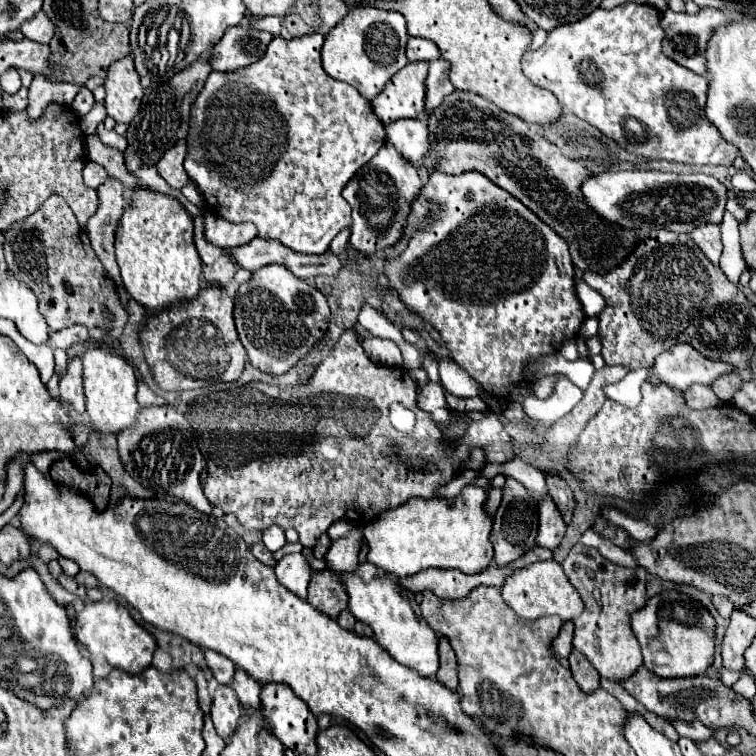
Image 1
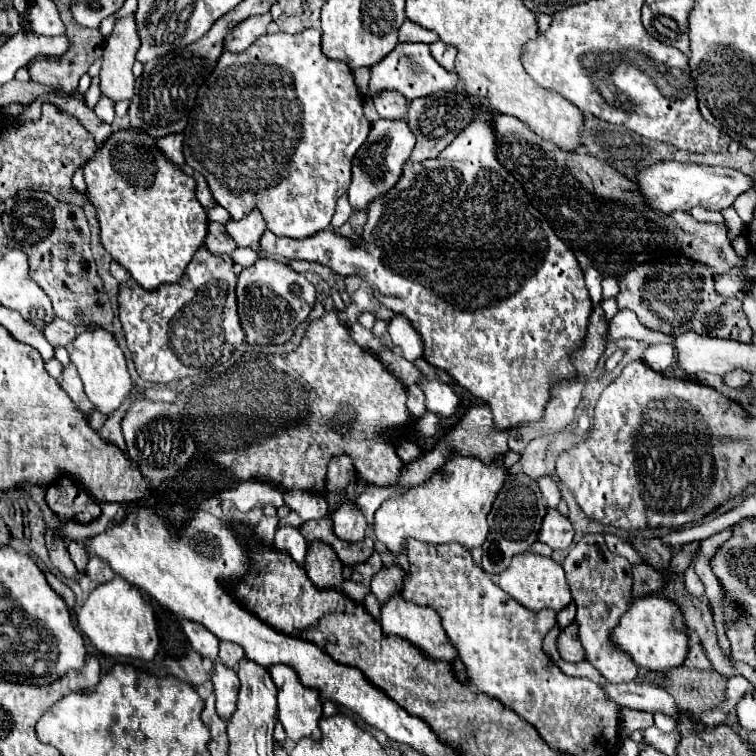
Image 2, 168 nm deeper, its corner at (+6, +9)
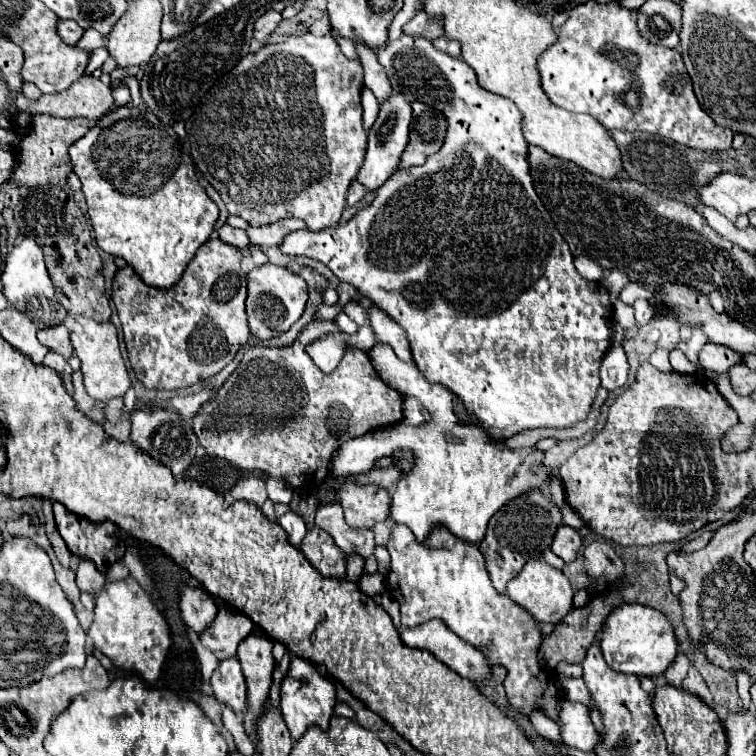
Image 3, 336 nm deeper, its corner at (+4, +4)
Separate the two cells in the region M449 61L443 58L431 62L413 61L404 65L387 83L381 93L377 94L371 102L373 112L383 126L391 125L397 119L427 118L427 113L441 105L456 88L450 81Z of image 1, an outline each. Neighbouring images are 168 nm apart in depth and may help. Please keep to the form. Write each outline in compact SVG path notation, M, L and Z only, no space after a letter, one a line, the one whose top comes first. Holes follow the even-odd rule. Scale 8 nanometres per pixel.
M443 58L434 59L430 62L426 77L427 92L425 97L425 112L428 113L441 105L456 88L450 81L449 61Z
M427 61L407 63L370 101L375 116L383 126L391 125L397 119L427 118L425 97L429 66Z

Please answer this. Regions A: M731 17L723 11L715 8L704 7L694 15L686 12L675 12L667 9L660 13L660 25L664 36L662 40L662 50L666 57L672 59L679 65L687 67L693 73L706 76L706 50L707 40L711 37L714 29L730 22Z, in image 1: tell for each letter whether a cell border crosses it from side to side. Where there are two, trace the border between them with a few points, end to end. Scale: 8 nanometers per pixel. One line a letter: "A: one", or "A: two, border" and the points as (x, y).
A: one

